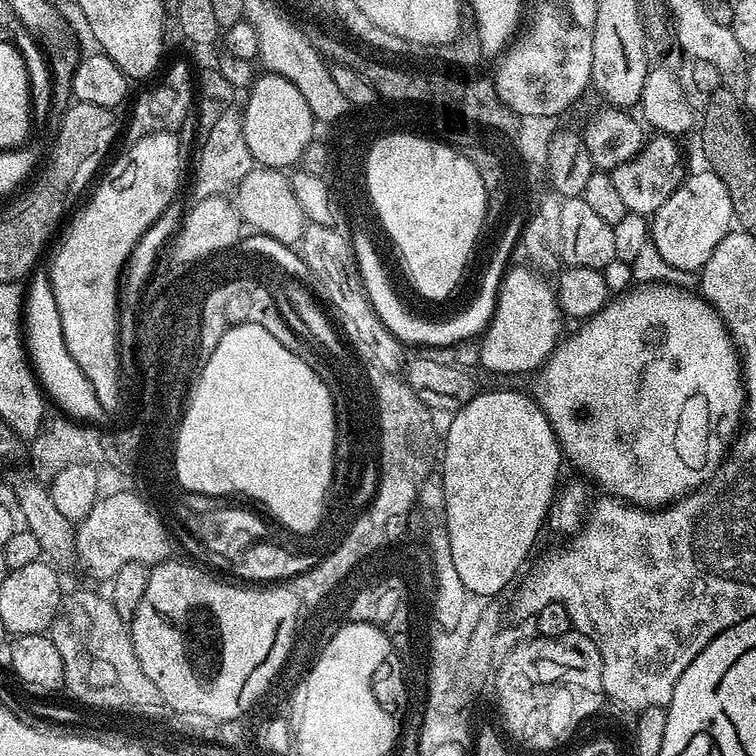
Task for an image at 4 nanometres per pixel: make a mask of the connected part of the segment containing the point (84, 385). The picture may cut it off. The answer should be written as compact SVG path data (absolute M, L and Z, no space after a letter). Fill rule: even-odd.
M47 275L35 276L27 281L28 288L26 284L26 295L22 300L22 335L28 359L40 381L40 387L47 399L72 420L100 420L104 416L105 405L94 394L90 378L86 378L78 362L70 358L70 350L66 350L66 342L62 338L62 318L58 314L58 302L54 302L52 283Z

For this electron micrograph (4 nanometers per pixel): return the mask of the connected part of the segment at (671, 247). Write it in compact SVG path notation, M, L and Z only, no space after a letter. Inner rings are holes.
M703 171L693 176L692 173L685 175L678 190L662 202L650 220L650 239L654 246L658 246L658 254L662 254L670 266L685 274L703 269L710 254L714 254L714 246L718 246L718 242L722 242L722 238L726 238L726 234L734 228L730 190L726 190L722 178L718 178L715 172Z

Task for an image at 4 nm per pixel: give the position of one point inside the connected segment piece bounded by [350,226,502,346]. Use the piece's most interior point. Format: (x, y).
(407, 326)

